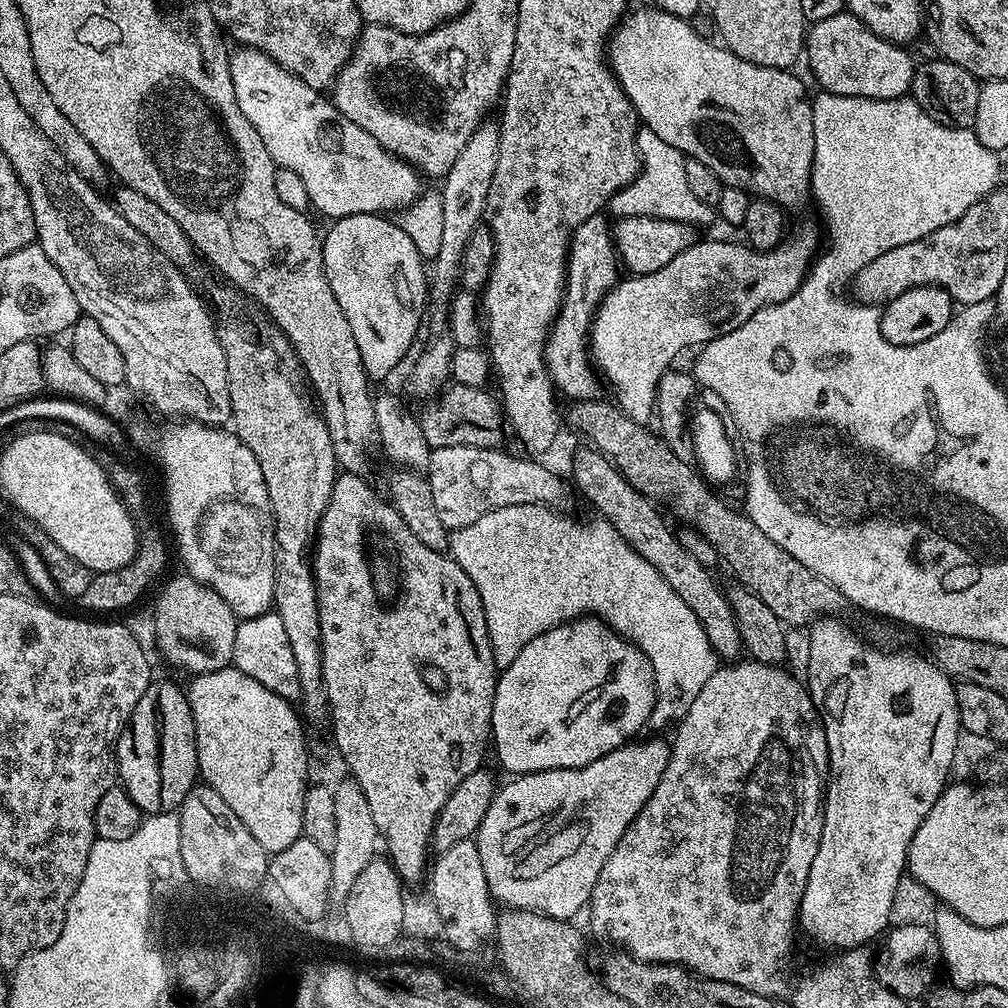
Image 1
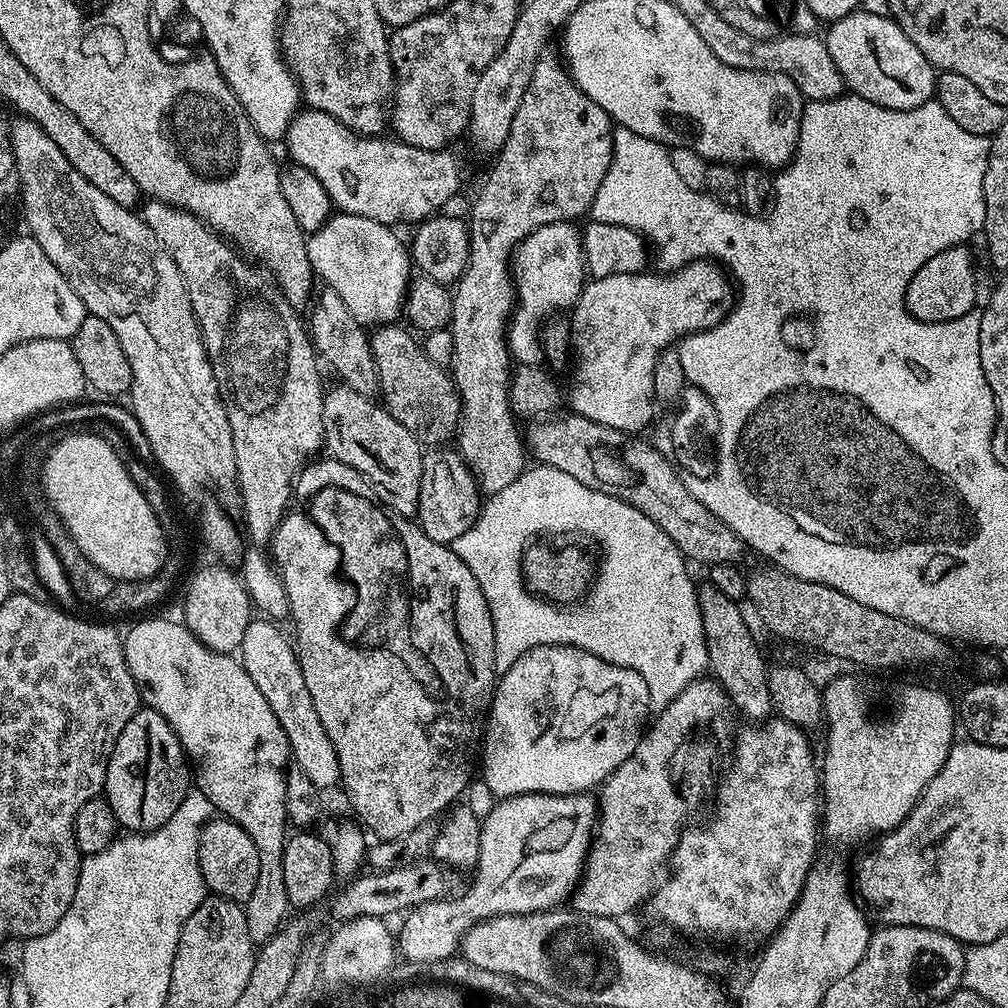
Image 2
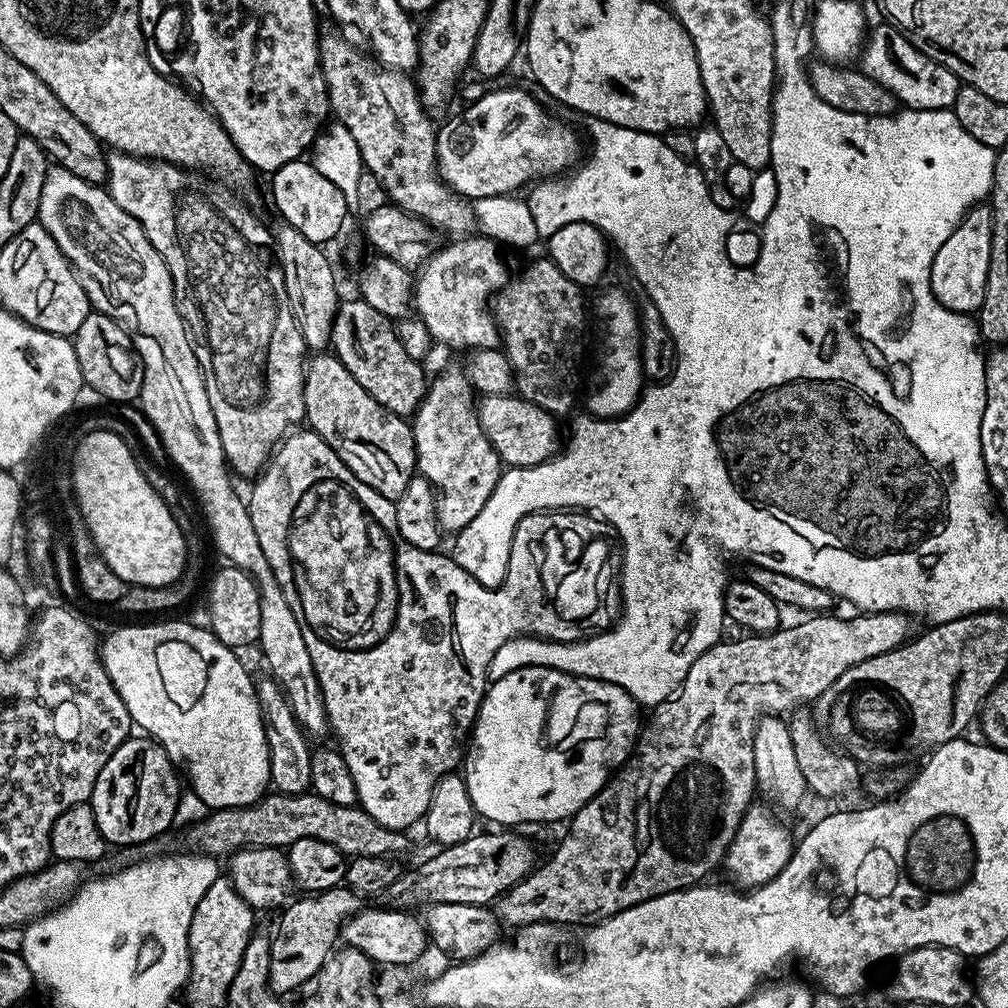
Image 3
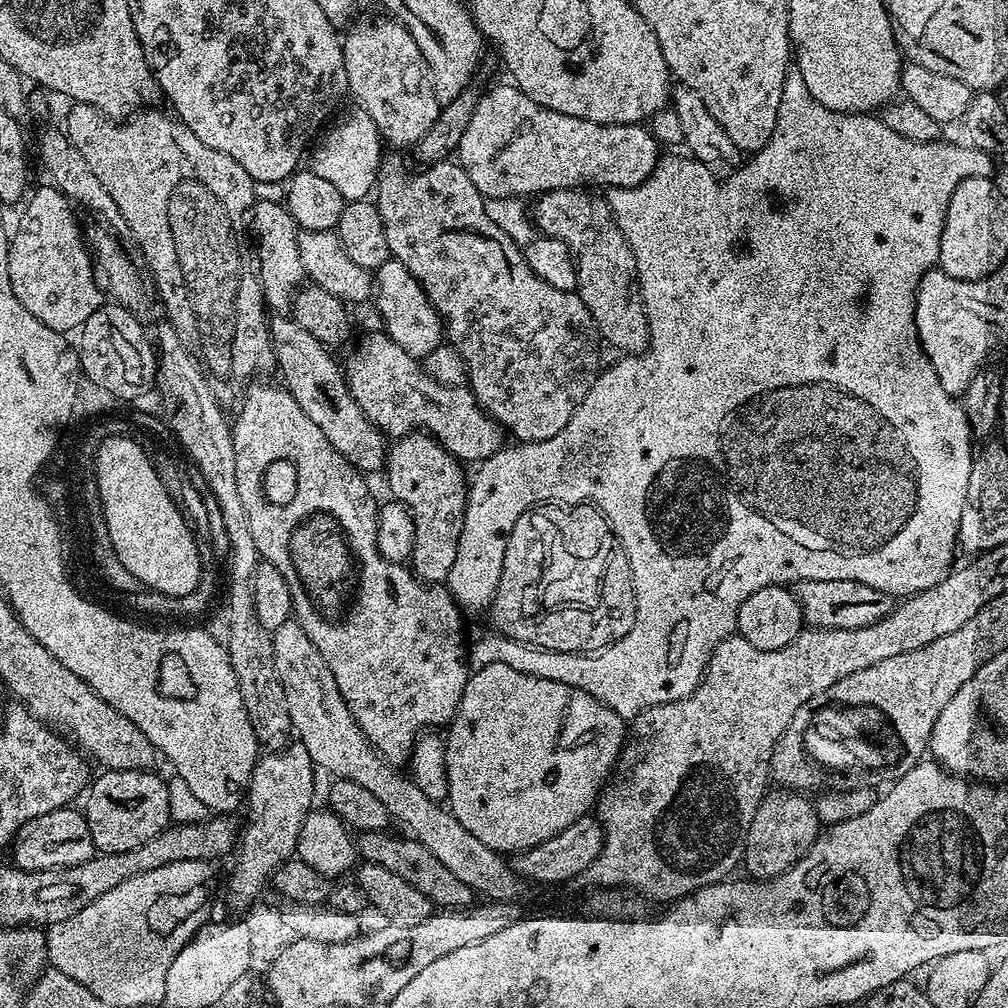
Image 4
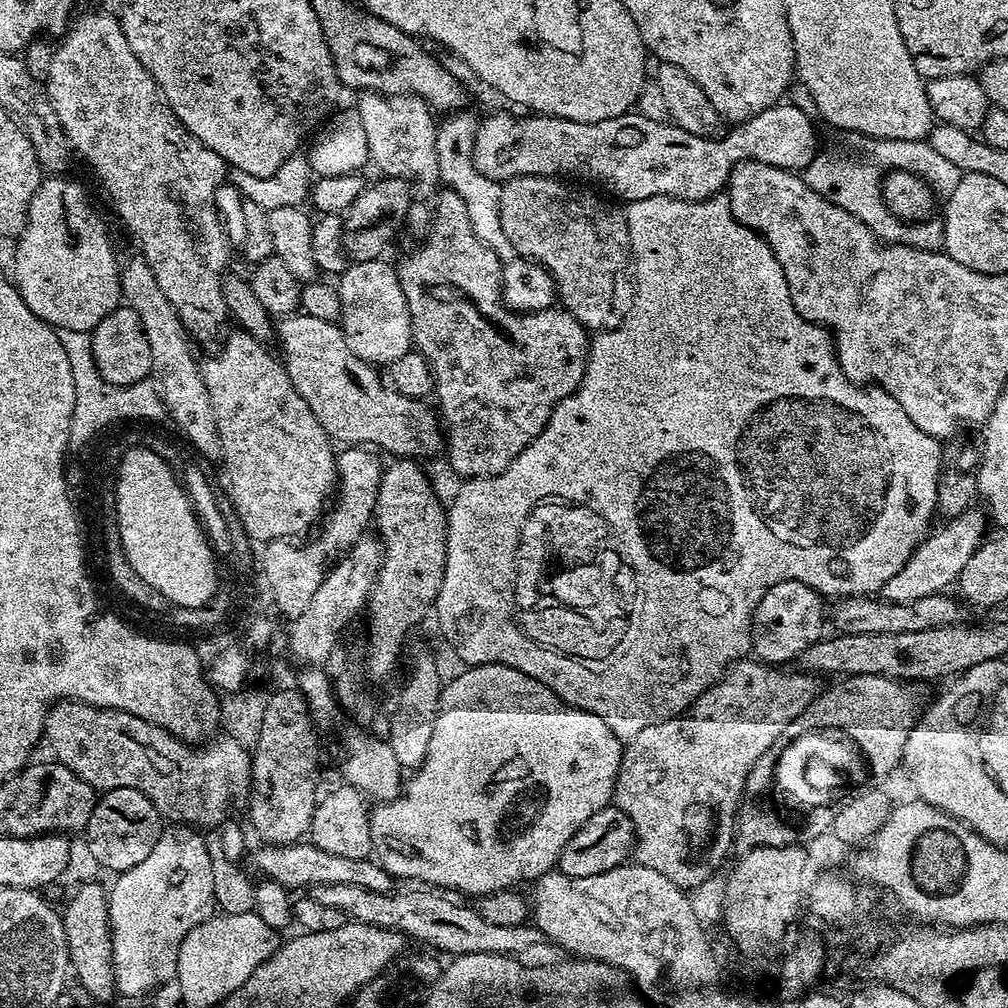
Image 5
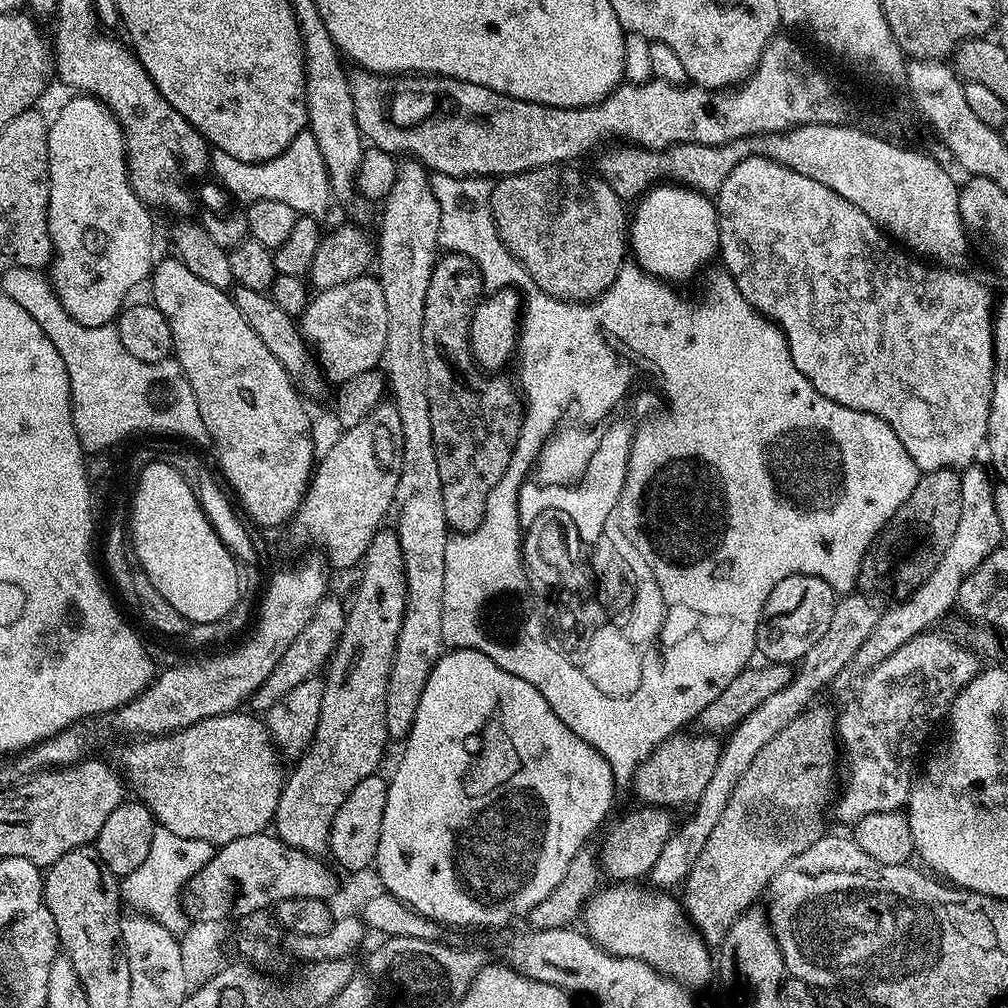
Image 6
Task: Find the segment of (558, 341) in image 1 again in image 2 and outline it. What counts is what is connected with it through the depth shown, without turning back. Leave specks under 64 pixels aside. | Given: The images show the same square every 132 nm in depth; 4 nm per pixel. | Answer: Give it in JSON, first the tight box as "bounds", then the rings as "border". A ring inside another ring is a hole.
{"bounds":[506,220,586,364],"border":[[[563,220],[550,222],[546,226],[538,226],[523,242],[517,244],[510,257],[510,271],[516,290],[514,311],[506,329],[508,338],[508,355],[516,364],[536,364],[542,356],[542,325],[553,314],[576,307],[576,300],[582,294],[586,283],[584,267],[584,251],[580,238],[581,229],[575,223]]]}

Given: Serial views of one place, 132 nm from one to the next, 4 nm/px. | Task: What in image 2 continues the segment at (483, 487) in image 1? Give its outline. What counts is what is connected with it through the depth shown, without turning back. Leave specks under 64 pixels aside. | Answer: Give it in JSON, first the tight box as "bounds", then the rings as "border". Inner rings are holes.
{"bounds":[414,450,482,546],"border":[[[432,450],[424,456],[421,489],[414,516],[426,538],[434,538],[434,542],[451,546],[454,538],[466,534],[466,530],[470,530],[470,526],[474,526],[479,518],[482,496],[475,476],[468,469],[467,462],[460,457],[459,451],[440,451],[444,450]]]}

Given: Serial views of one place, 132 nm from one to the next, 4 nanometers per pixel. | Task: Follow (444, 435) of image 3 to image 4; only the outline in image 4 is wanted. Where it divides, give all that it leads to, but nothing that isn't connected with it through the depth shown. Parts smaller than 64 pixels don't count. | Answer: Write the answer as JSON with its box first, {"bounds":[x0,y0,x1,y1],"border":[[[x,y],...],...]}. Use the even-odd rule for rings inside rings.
{"bounds":[386,430,469,582],"border":[[[413,430],[387,449],[386,473],[391,499],[407,506],[414,522],[410,567],[425,582],[447,581],[450,566],[454,566],[454,558],[458,558],[469,485],[460,468],[463,468],[461,461],[455,460],[427,432]]]}

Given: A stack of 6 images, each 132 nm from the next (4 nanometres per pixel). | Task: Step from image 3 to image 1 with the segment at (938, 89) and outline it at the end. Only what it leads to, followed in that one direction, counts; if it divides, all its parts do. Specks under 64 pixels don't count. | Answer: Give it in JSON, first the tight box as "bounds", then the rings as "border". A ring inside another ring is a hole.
{"bounds":[806,10,916,100],"border":[[[843,10],[813,23],[806,32],[806,60],[812,76],[825,92],[875,100],[898,100],[912,90],[916,64],[907,47],[882,39],[856,17]]]}

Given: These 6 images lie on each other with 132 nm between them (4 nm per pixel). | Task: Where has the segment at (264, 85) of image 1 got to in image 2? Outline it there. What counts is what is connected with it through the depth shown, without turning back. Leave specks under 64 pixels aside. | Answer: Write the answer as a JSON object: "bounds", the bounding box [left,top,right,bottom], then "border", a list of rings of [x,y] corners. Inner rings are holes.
{"bounds":[286,110,460,226],"border":[[[301,110],[296,113],[288,126],[286,145],[291,163],[300,164],[326,186],[326,194],[330,194],[333,205],[341,213],[361,215],[362,218],[373,219],[374,222],[397,226],[408,224],[411,220],[423,222],[429,216],[437,215],[440,208],[460,188],[460,160],[452,150],[431,152],[418,150],[414,146],[404,144],[395,138],[384,140],[383,135],[361,136],[359,132],[350,130],[338,122],[338,118],[330,118],[330,114],[315,110]]]}

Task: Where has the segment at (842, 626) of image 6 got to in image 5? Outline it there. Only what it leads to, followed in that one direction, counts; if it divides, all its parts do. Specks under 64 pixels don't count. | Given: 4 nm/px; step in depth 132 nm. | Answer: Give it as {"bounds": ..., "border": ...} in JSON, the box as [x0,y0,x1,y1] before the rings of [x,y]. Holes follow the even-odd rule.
{"bounds":[883,506,986,604],"border":[[[971,506],[962,514],[951,517],[945,523],[948,524],[945,528],[938,529],[939,527],[937,527],[916,547],[915,552],[906,562],[906,566],[902,566],[902,570],[898,570],[898,574],[894,574],[894,578],[890,578],[890,582],[884,584],[883,599],[905,604],[914,602],[914,598],[926,598],[935,592],[951,589],[948,587],[951,584],[953,587],[957,583],[962,566],[966,566],[966,562],[970,562],[972,555],[979,550],[986,539],[984,520],[986,524],[985,513],[979,507]]]}

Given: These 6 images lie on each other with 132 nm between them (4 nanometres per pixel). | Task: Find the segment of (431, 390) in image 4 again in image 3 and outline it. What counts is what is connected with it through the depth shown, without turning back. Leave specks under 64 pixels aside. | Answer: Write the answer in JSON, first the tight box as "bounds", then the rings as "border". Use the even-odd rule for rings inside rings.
{"bounds":[476,394,558,468],"border":[[[519,394],[480,396],[476,406],[476,417],[490,446],[498,454],[501,465],[508,468],[538,466],[556,455],[558,451],[557,417],[534,406],[534,402],[523,400]]]}

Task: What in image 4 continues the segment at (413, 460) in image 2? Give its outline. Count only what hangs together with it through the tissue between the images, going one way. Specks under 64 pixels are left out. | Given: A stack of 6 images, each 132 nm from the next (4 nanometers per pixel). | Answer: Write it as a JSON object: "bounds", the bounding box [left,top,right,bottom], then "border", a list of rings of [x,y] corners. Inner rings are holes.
{"bounds":[268,315,388,474],"border":[[[273,315],[268,321],[268,332],[272,335],[272,349],[276,355],[276,368],[278,372],[284,375],[282,380],[283,387],[288,389],[289,394],[294,398],[298,406],[305,411],[306,416],[310,418],[318,430],[326,436],[326,440],[348,462],[350,462],[357,471],[364,474],[383,469],[387,459],[388,444],[386,438],[380,429],[373,426],[362,413],[361,407],[354,401],[353,396],[348,389],[348,383],[344,380],[344,369],[331,356],[329,349],[310,330],[302,330],[298,322],[293,320],[291,315]]]}

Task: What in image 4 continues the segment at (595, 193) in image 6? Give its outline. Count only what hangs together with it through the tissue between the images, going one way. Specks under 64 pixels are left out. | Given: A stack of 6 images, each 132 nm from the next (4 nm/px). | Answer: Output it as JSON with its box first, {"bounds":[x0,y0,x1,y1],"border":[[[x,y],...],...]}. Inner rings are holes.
{"bounds":[532,188,650,354],"border":[[[559,188],[539,193],[535,197],[536,205],[532,208],[532,220],[540,227],[539,231],[550,238],[558,238],[568,244],[568,249],[576,259],[577,296],[586,302],[586,310],[598,325],[598,332],[605,341],[608,340],[620,354],[639,354],[648,349],[650,326],[644,309],[644,299],[640,293],[638,279],[638,256],[626,242],[622,230],[616,221],[616,215],[603,195],[595,196],[595,191],[584,188]]]}

